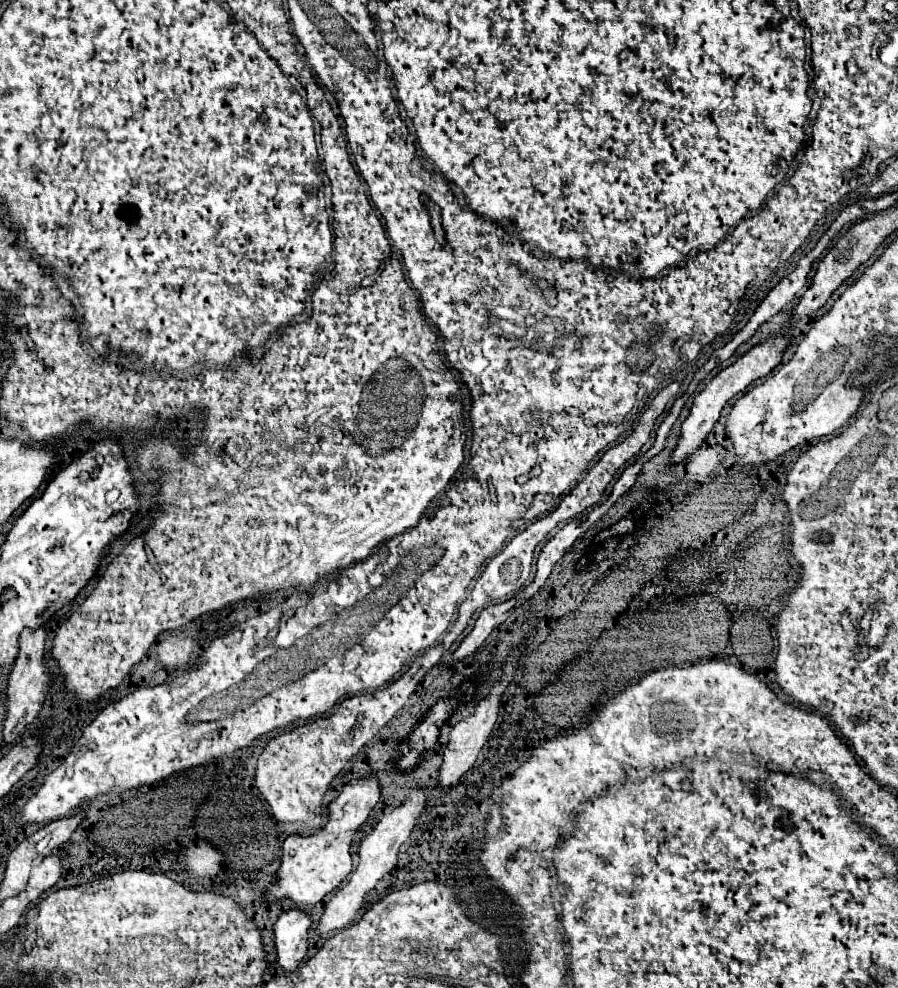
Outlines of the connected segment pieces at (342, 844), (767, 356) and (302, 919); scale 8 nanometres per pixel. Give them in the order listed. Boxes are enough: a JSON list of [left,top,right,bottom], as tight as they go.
[[265,776,381,906],[669,336,789,464],[275,910,311,972]]

